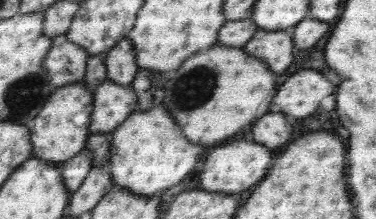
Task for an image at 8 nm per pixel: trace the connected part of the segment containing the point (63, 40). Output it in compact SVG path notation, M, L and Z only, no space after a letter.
M67 36L53 38L51 48L43 64L49 74L49 82L56 88L82 81L86 73L88 54L77 44L69 42Z

